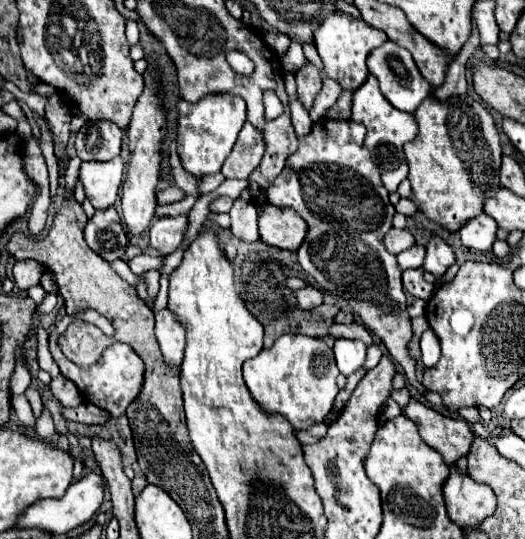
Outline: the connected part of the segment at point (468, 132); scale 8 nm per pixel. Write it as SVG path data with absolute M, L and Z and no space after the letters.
M427 96L415 110L415 118L419 134L403 148L409 164L409 200L417 204L427 220L457 232L473 216L479 216L485 200L501 188L499 168L503 156L493 116L471 96L447 102Z

